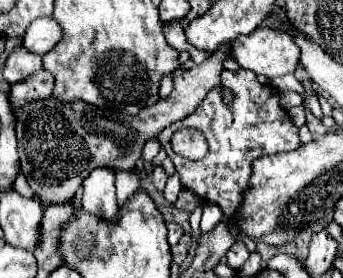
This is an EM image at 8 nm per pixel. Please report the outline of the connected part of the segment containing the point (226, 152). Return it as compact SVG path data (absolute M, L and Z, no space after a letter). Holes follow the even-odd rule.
M223 71L221 73L221 85L213 87L209 95L203 99L201 107L193 111L193 115L185 117L181 123L173 123L173 127L165 127L157 135L161 147L167 151L171 161L175 163L175 169L179 173L179 179L185 189L191 189L201 199L209 199L221 207L225 217L231 217L235 209L241 203L243 191L249 185L251 177L251 163L261 155L275 155L281 151L293 151L301 145L297 127L293 125L291 117L279 103L279 91L271 85L261 85L257 81L257 75L253 71ZM223 89L231 89L235 99L233 103L223 103ZM179 127L195 127L199 129L207 143L209 153L201 161L183 159L171 149L171 135Z

